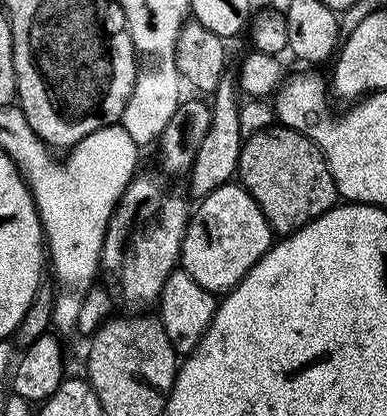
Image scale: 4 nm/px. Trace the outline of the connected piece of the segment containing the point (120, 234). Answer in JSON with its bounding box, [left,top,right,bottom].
[100,172,192,311]

